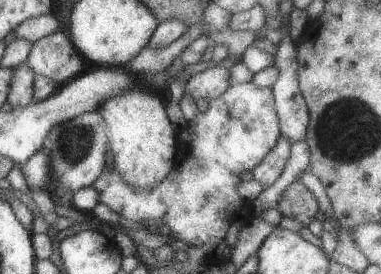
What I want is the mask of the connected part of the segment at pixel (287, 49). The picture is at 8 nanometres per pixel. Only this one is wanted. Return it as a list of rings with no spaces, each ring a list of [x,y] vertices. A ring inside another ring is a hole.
[[[290,31],[284,35],[273,61],[279,75],[271,90],[281,135],[291,144],[294,141],[303,143],[310,123],[310,113],[299,87],[297,47],[290,38]]]

